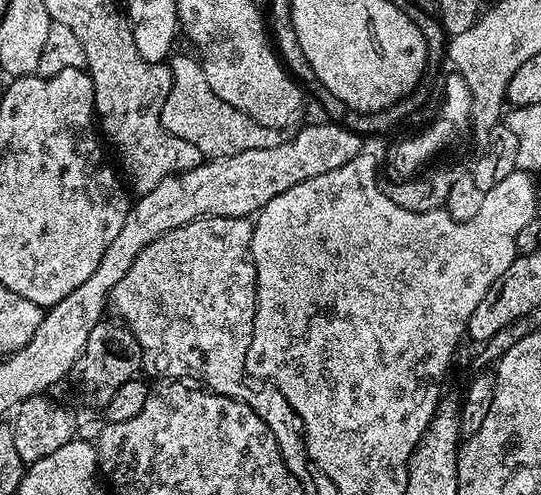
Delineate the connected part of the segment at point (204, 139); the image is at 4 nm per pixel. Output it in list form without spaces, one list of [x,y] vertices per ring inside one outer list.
[[[177,54],[168,62],[172,72],[172,88],[162,109],[162,126],[169,134],[188,140],[188,144],[196,144],[199,155],[207,159],[236,156],[240,152],[252,152],[252,148],[272,148],[284,141],[281,129],[260,124],[244,112],[232,108],[232,104],[224,104],[224,100],[208,88],[208,76],[204,76],[197,57],[194,59],[186,54]]]

